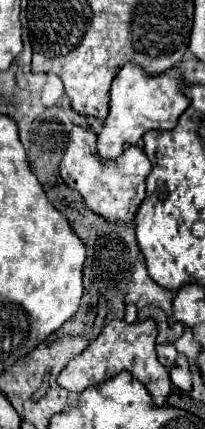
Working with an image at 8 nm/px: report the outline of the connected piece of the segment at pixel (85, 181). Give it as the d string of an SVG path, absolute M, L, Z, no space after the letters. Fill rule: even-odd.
M76 125L70 133L68 149L60 161L60 177L64 183L84 197L88 209L104 215L110 221L132 221L136 209L146 195L146 177L152 169L142 147L128 147L118 159L104 161L96 149L96 129L90 125Z

